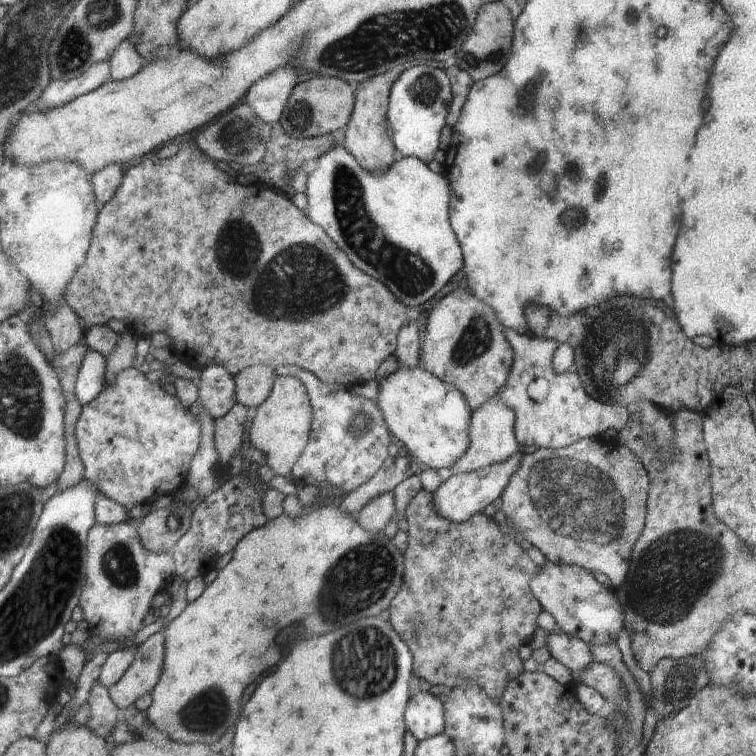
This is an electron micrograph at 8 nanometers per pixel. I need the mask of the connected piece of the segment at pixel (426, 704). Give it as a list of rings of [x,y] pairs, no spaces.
[[[418,691],[408,702],[408,730],[420,742],[443,733],[444,706],[437,696]]]

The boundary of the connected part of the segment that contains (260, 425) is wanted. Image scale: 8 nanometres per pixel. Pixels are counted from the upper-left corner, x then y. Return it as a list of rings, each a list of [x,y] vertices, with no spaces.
[[[278,376],[275,388],[262,405],[257,406],[252,426],[250,427],[250,440],[252,448],[257,448],[266,454],[268,466],[278,476],[294,480],[293,472],[295,462],[300,454],[304,454],[307,442],[311,438],[311,422],[314,420],[314,411],[310,408],[307,387],[299,378],[291,376]]]

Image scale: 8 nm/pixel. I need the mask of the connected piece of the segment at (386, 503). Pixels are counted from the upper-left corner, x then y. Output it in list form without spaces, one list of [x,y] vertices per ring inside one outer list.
[[[386,492],[378,498],[374,498],[355,516],[360,528],[372,532],[372,534],[384,533],[384,528],[395,515],[394,494]]]

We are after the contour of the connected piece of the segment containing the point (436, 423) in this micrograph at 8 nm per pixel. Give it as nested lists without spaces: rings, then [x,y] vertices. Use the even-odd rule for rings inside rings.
[[[400,366],[379,381],[376,398],[392,436],[427,467],[437,471],[439,468],[450,469],[471,446],[471,417],[474,414],[470,404],[456,387],[448,386],[424,368]]]

